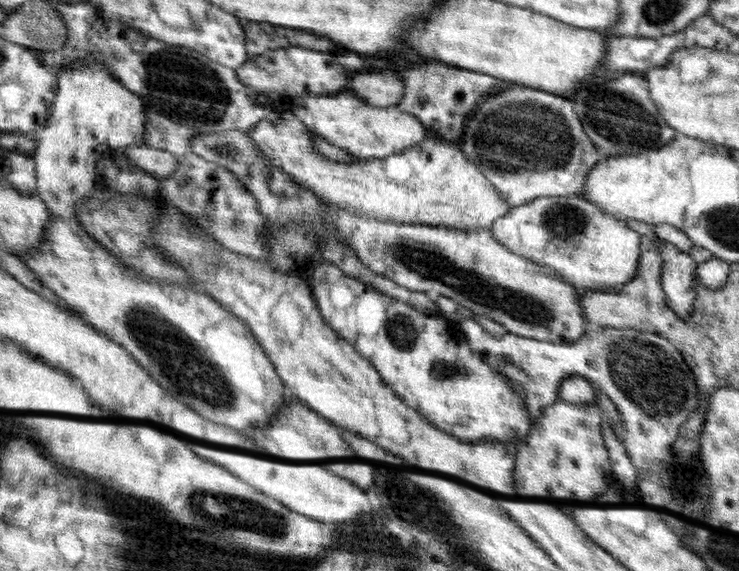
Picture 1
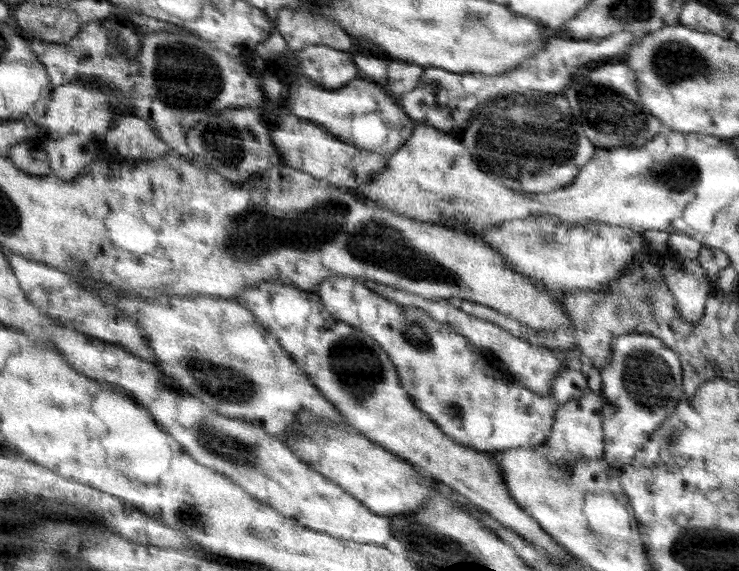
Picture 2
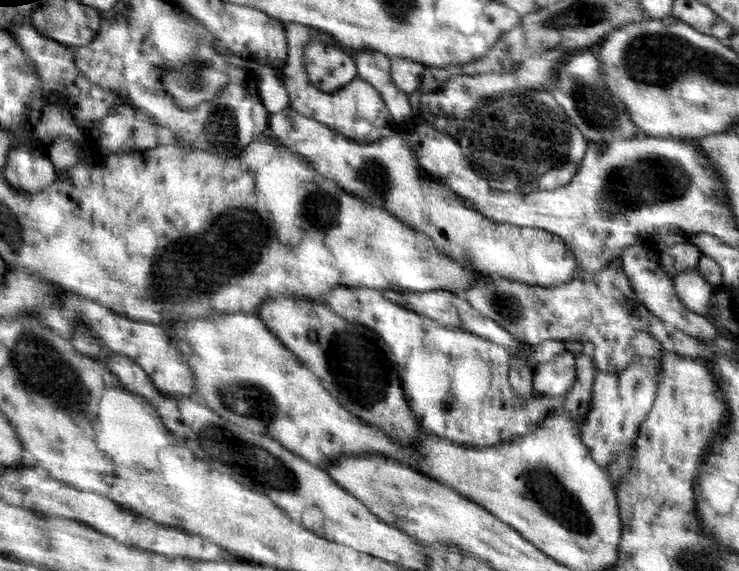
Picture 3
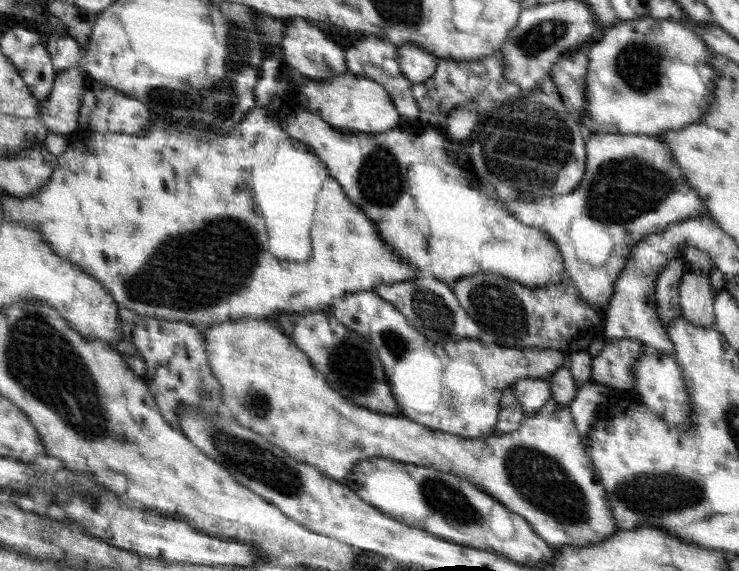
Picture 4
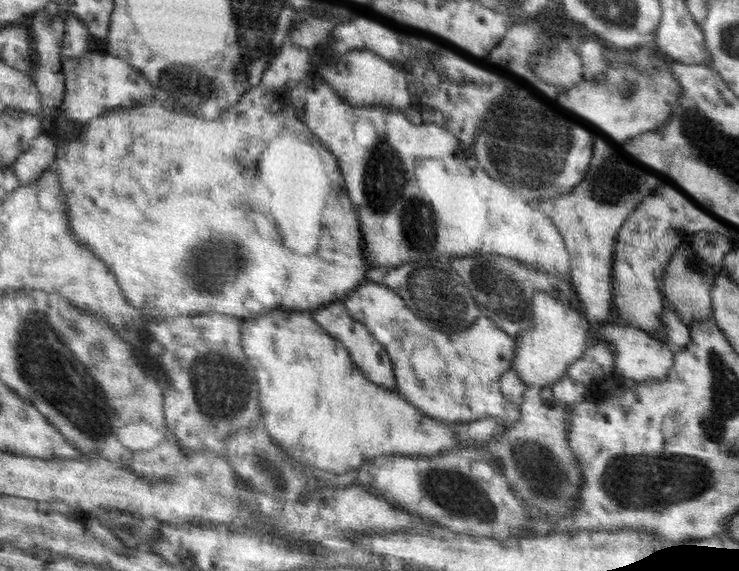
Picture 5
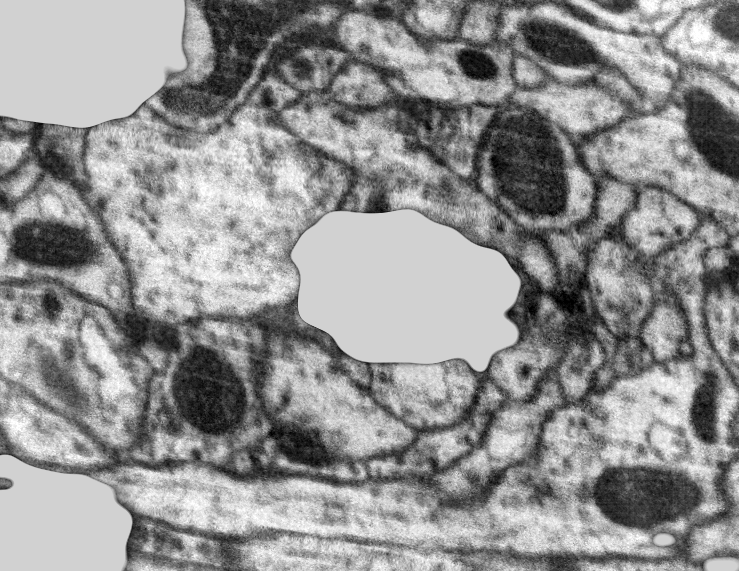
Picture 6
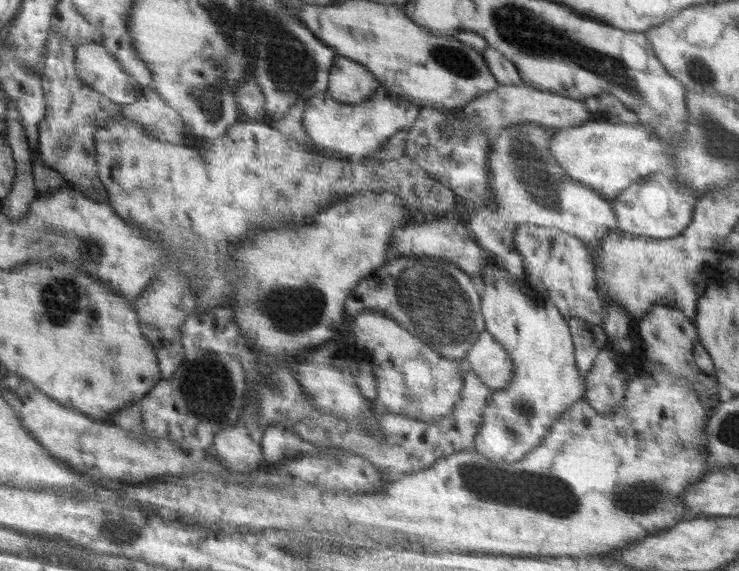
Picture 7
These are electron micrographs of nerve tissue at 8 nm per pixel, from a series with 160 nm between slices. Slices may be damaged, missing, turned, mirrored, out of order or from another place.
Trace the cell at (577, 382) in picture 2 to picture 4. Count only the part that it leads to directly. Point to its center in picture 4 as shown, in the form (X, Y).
(533, 394)

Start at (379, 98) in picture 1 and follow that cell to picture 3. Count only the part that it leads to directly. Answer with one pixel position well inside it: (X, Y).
(409, 74)

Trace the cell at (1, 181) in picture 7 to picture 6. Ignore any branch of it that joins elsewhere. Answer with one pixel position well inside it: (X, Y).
(9, 152)

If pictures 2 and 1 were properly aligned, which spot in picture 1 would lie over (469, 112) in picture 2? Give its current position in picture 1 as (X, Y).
(471, 109)

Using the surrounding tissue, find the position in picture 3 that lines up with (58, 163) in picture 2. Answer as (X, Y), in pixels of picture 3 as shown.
(60, 175)

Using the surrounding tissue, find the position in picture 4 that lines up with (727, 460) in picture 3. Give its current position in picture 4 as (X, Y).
(734, 461)

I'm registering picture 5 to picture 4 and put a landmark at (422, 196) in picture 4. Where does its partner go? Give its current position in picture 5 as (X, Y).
(424, 186)

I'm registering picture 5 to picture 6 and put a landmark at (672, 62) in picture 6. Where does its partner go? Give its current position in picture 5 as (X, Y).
(668, 80)

